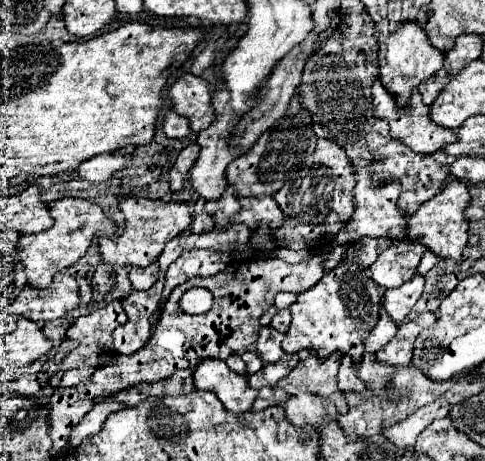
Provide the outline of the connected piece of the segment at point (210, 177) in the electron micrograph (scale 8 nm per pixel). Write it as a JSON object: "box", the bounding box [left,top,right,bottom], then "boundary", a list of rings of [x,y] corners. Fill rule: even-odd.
{"box":[188,86,240,202],"boundary":[[[220,86],[214,94],[212,94],[212,102],[214,102],[214,108],[216,108],[216,118],[214,118],[214,122],[206,128],[206,130],[202,130],[200,134],[198,134],[198,144],[200,144],[200,154],[198,154],[198,162],[194,162],[194,166],[190,168],[190,180],[188,180],[188,186],[190,186],[190,190],[194,190],[196,194],[200,194],[202,198],[206,198],[208,202],[210,200],[218,200],[222,194],[224,194],[224,190],[226,190],[226,178],[224,178],[224,170],[226,170],[226,166],[236,158],[236,156],[240,156],[240,152],[236,152],[236,150],[230,150],[228,148],[228,138],[230,138],[230,134],[232,134],[232,130],[236,128],[236,124],[238,124],[238,118],[234,116],[234,110],[228,106],[228,92],[226,92],[226,88],[224,86]]]}

